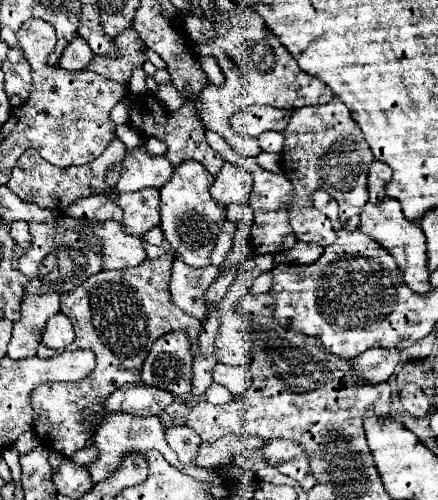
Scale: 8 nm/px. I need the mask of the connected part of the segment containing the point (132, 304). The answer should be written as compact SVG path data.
M165 253L159 259L143 261L139 267L123 271L99 271L89 277L85 283L75 287L71 293L63 293L61 313L71 319L75 327L75 341L64 349L49 349L43 343L37 347L39 357L55 357L63 351L91 349L97 355L95 371L77 383L43 383L31 391L31 409L33 409L33 431L41 445L51 451L57 451L65 457L87 447L92 432L84 425L82 416L88 413L102 419L105 415L104 402L119 387L139 381L141 367L145 357L151 351L151 345L165 333L187 329L191 335L193 351L197 351L197 337L201 321L183 313L173 305L169 293L169 279L173 271L173 253Z

